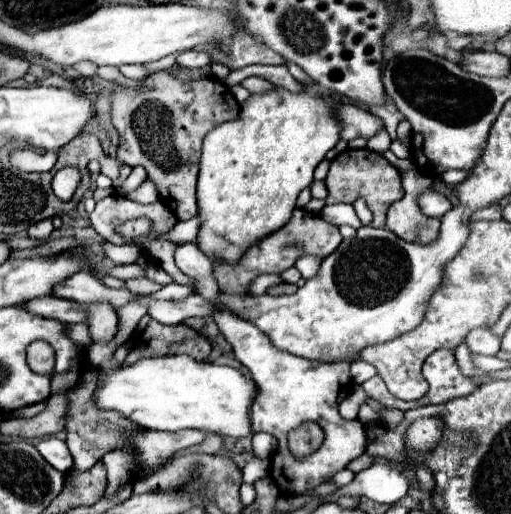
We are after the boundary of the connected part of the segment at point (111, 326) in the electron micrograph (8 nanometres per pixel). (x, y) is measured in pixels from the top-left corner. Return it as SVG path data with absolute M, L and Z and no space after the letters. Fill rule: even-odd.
M93 304L89 308L89 330L93 342L109 340L117 330L117 312L109 304Z

